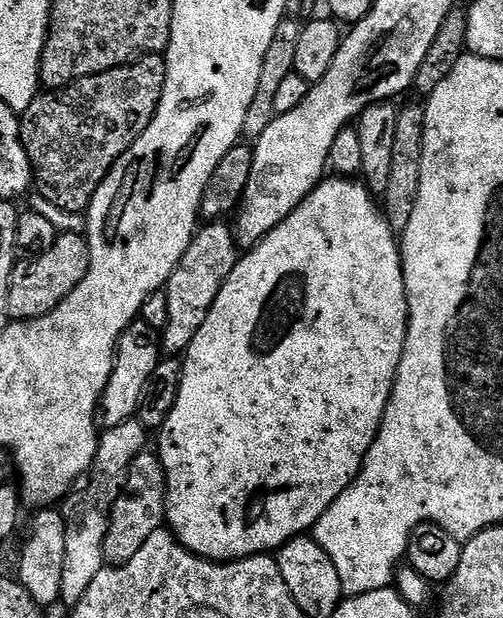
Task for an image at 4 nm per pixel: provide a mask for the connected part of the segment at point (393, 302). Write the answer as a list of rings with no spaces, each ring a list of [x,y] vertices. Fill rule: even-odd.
[[[352,177],[325,178],[296,206],[294,213],[290,213],[290,217],[286,217],[280,222],[258,246],[245,250],[241,254],[239,261],[236,262],[234,269],[230,273],[230,277],[226,277],[226,285],[222,285],[222,289],[214,301],[210,313],[206,313],[206,321],[202,321],[202,329],[198,329],[194,341],[188,346],[188,350],[182,356],[184,372],[180,378],[178,401],[174,401],[174,409],[170,413],[170,417],[166,417],[164,426],[159,428],[158,431],[158,435],[160,435],[158,456],[161,464],[167,471],[166,523],[177,541],[186,550],[192,551],[195,555],[200,555],[204,559],[231,561],[233,559],[244,559],[248,555],[262,555],[275,552],[283,543],[289,543],[297,535],[311,532],[315,528],[317,521],[322,517],[322,513],[326,513],[326,509],[330,509],[332,502],[356,480],[356,475],[362,469],[364,458],[370,449],[370,445],[374,445],[376,434],[382,425],[382,417],[386,413],[386,405],[390,401],[390,393],[396,380],[396,370],[402,361],[402,353],[404,352],[407,336],[408,294],[406,293],[406,285],[404,284],[404,266],[400,260],[400,244],[398,242],[397,232],[393,231],[391,225],[388,223],[388,218],[384,216],[381,204],[377,202],[372,192],[368,190],[363,182],[357,181]]]

